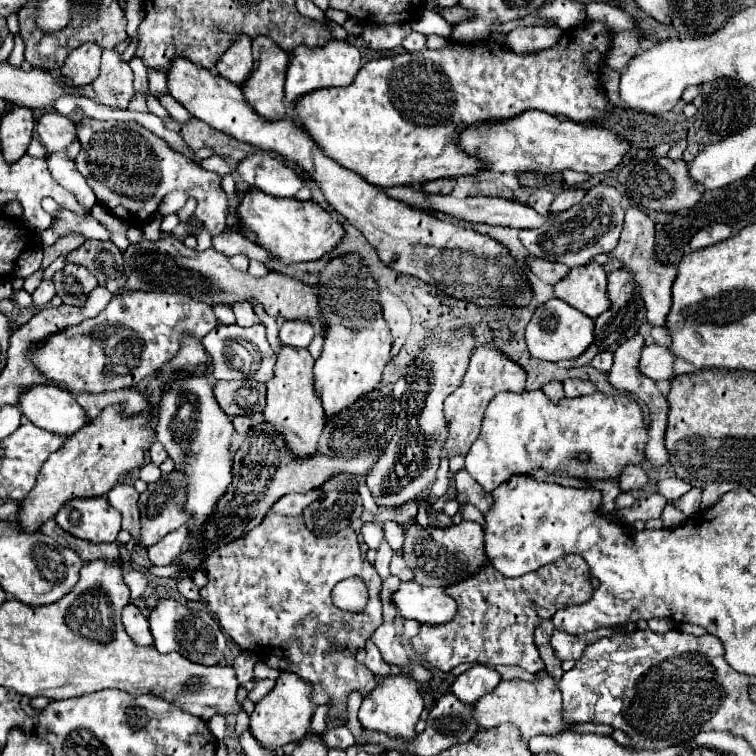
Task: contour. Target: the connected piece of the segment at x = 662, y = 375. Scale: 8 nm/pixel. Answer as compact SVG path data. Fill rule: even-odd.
M652 344L642 350L638 368L642 374L650 376L652 380L668 380L674 376L672 362L674 362L674 356L670 354L668 346Z

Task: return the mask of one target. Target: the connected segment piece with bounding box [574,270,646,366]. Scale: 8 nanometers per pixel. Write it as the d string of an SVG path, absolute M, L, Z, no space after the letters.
M616 270L608 276L608 300L610 300L610 310L602 312L596 320L594 320L594 344L588 346L588 350L584 354L580 354L574 360L574 366L586 366L590 364L590 360L602 352L602 340L604 340L604 350L614 352L620 344L624 344L624 340L628 340L630 336L634 336L634 332L638 332L646 310L644 310L644 302L638 296L638 292L634 292L634 282L632 276L626 270Z

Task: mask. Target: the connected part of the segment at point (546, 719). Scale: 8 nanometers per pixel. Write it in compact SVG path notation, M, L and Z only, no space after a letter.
M546 676L538 678L534 682L524 682L524 680L502 680L494 692L484 694L476 704L472 704L476 724L480 730L498 726L502 722L510 722L520 730L522 742L528 742L536 734L556 734L562 732L562 728L570 728L562 720L562 696L558 684Z

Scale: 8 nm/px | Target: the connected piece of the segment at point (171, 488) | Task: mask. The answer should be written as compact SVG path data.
M172 470L168 476L162 476L158 482L148 484L146 492L140 494L138 506L140 506L140 548L150 548L152 544L156 544L158 540L162 540L166 534L178 530L180 526L186 524L188 516L182 512L182 504L184 504L184 496L186 496L186 478L182 472Z

